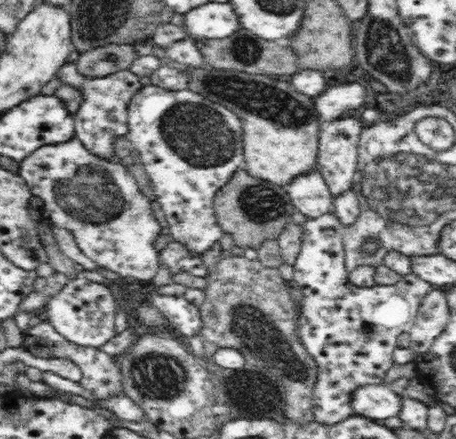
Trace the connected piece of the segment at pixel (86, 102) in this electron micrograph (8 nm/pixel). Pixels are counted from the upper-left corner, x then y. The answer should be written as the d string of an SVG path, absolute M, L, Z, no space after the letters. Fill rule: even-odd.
M67 61L57 71L61 85L79 92L78 110L73 114L75 137L82 140L91 153L103 158L113 156L113 140L128 131L128 106L132 96L143 86L141 77L130 69L106 77L89 76L79 70L78 64Z

